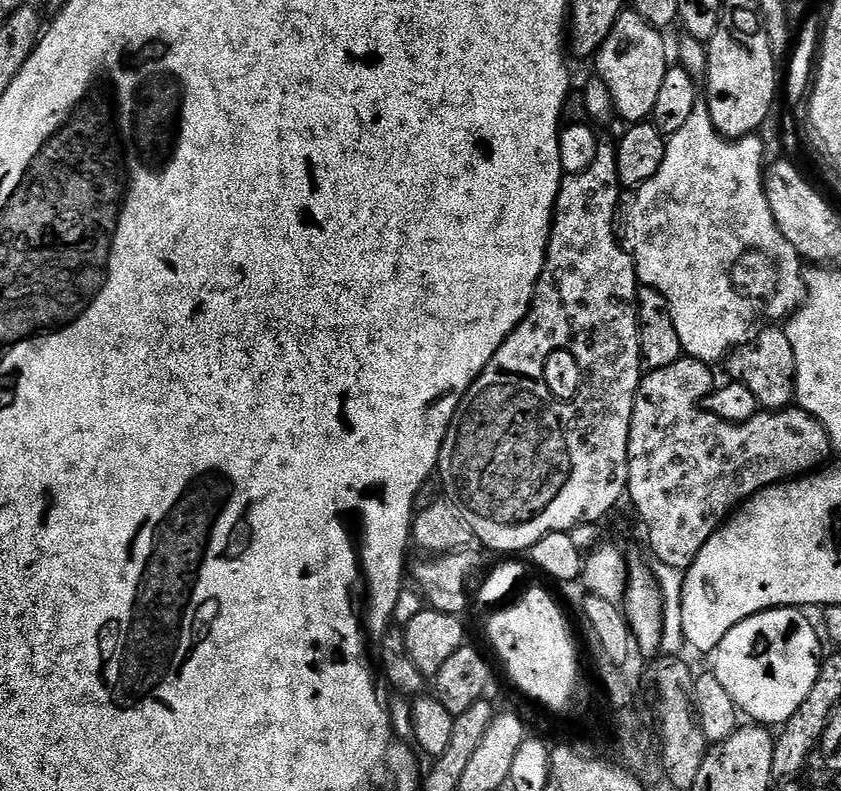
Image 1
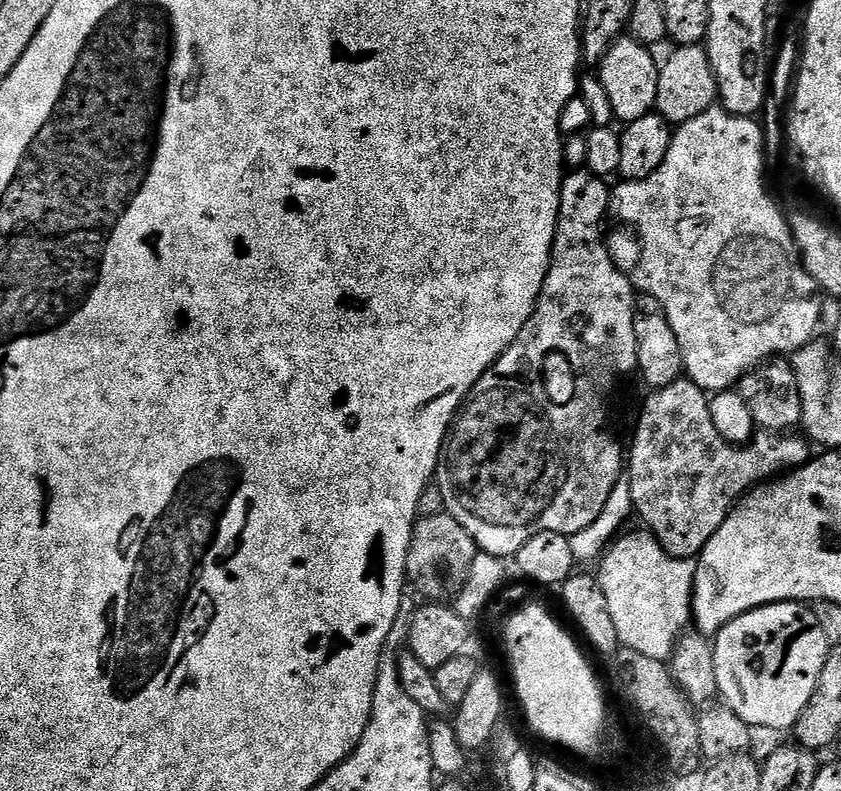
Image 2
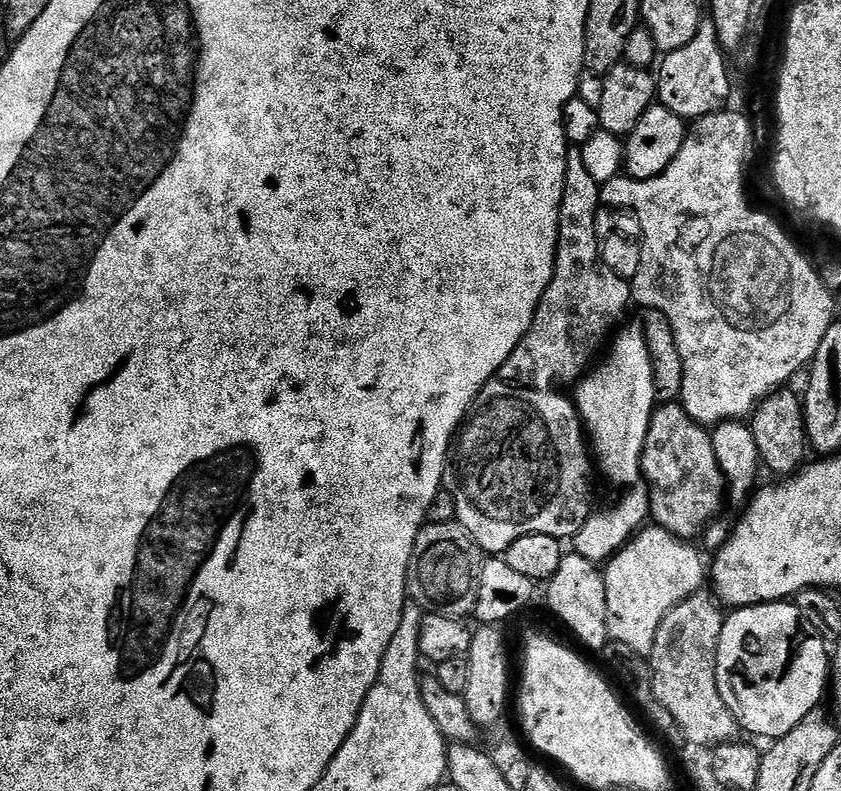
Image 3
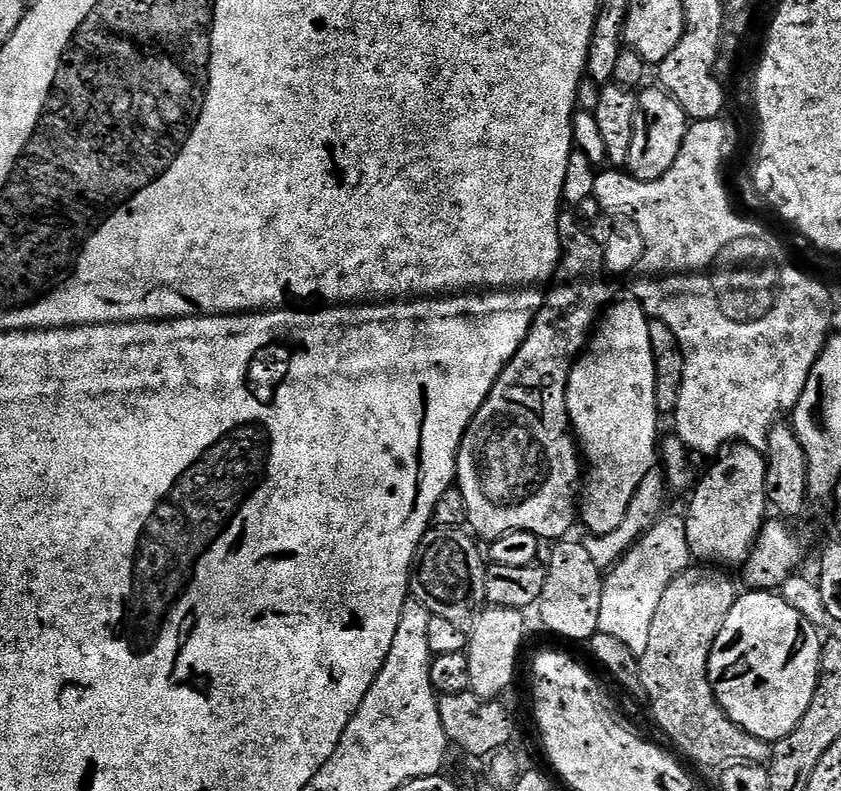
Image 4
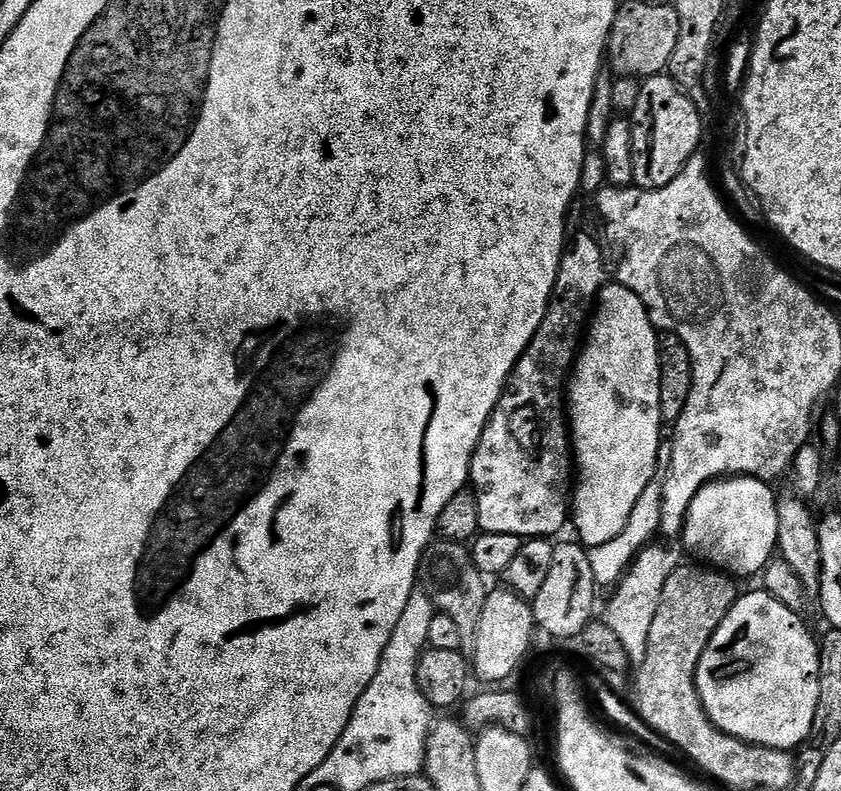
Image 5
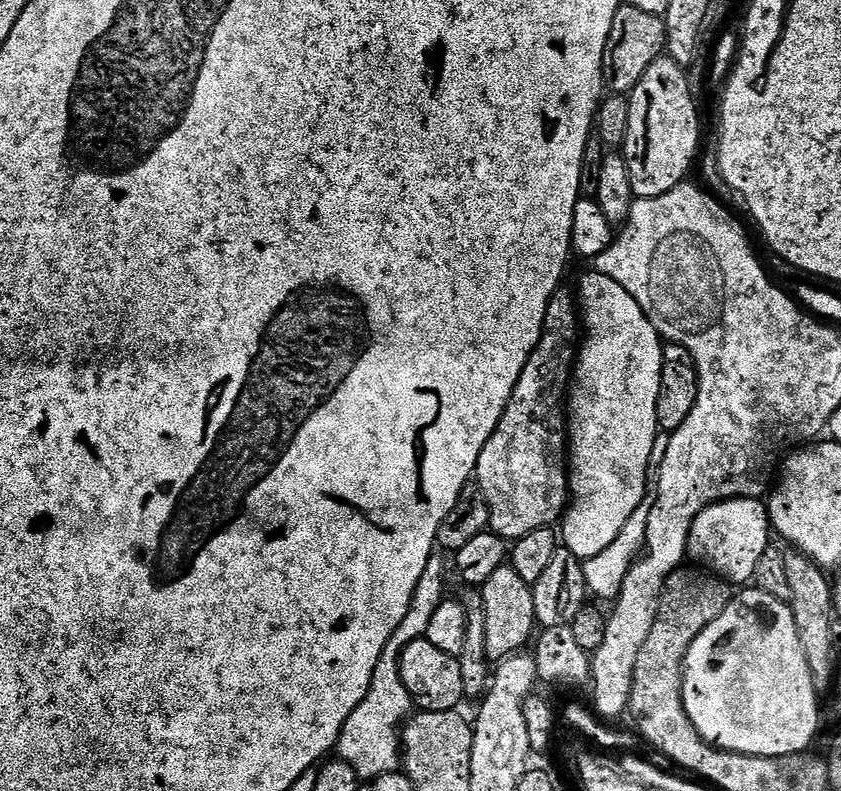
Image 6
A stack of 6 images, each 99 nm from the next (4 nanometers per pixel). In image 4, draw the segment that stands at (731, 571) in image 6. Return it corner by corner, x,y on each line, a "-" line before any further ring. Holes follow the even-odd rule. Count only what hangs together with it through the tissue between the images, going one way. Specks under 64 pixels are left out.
735,444
726,448
712,463
704,478
693,487
690,514
686,518
687,538
691,557
710,566
736,566
747,560
768,514
765,498
767,459
757,448

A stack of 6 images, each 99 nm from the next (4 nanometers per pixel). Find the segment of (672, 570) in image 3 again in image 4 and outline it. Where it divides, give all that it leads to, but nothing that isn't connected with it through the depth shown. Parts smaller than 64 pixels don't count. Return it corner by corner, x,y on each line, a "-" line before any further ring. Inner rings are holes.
663,515
650,531
640,537
605,577
602,605
599,610
600,632
621,639
637,657
646,652
650,622
654,611
658,610
658,605
662,602
666,588
692,562
686,518
683,515
668,515

